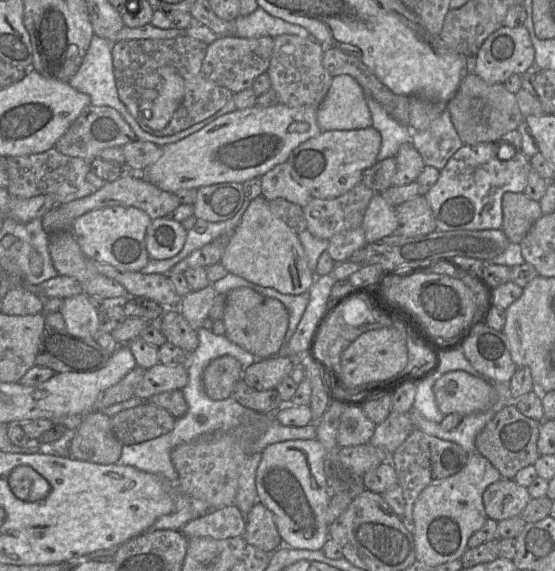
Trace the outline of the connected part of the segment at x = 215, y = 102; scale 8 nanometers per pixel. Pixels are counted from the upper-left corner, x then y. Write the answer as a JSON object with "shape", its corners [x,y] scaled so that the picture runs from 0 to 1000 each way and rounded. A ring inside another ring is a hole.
{"shape":[[[335,60],[299,68],[240,68],[204,74],[204,124],[213,170],[256,228],[283,240],[317,235],[386,201],[420,172],[422,163],[416,158],[391,149],[364,131],[362,117],[373,84],[375,77]],[[295,116],[310,116],[319,121],[332,140],[333,163],[328,180],[303,219],[290,228],[277,228],[258,212],[256,194],[263,189],[290,189],[292,145],[288,144],[279,152],[285,168],[268,177],[256,172],[258,138],[268,128]]]}

